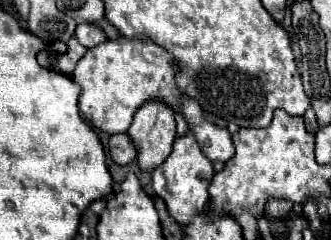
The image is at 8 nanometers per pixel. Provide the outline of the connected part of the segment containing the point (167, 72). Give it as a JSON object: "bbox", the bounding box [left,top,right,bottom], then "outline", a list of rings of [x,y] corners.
{"bbox":[73,40,233,162],"outline":[[[107,40],[103,46],[95,46],[87,50],[85,58],[79,60],[79,66],[73,72],[73,80],[81,86],[79,94],[79,110],[81,114],[99,130],[107,134],[119,134],[127,132],[131,118],[135,110],[147,102],[147,100],[163,100],[171,108],[181,108],[181,112],[187,118],[189,128],[195,132],[195,138],[203,150],[203,154],[215,162],[227,162],[233,158],[233,140],[231,134],[225,128],[219,128],[207,120],[201,118],[201,108],[195,100],[183,96],[179,88],[175,86],[175,66],[173,58],[159,48],[157,44],[151,44],[151,40]]]}

